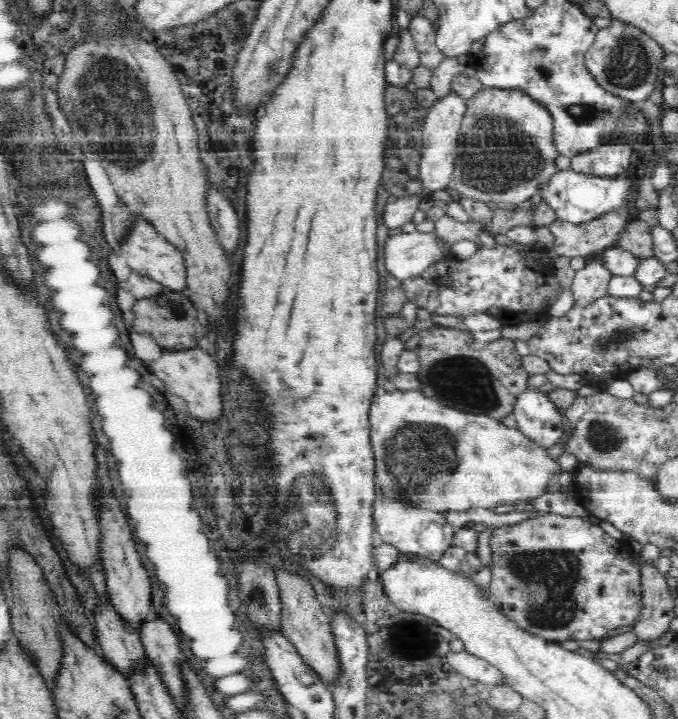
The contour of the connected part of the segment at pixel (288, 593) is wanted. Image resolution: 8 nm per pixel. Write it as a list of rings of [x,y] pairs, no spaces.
[[[272,568],[279,590],[279,601],[282,610],[279,612],[280,627],[283,634],[302,656],[303,662],[312,666],[321,677],[325,677],[330,685],[338,676],[338,663],[336,663],[336,649],[334,649],[334,637],[329,627],[329,617],[326,614],[326,606],[318,600],[318,593],[310,580],[298,572],[290,572],[282,568]]]

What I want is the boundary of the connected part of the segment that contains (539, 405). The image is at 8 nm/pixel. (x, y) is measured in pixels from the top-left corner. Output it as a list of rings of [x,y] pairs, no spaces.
[[[527,386],[518,395],[513,413],[518,429],[550,450],[565,432],[561,412],[548,393]]]

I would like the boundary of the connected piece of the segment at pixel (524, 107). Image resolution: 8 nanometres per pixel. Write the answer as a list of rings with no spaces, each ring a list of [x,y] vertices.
[[[480,87],[480,90],[465,101],[454,155],[456,165],[451,187],[463,197],[500,207],[517,208],[523,202],[536,200],[537,191],[558,171],[556,160],[561,152],[554,144],[553,120],[548,105],[534,99],[528,91],[518,88]]]

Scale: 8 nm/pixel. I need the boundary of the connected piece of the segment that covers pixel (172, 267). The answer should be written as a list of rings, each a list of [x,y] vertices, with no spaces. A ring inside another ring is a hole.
[[[150,224],[135,227],[126,243],[120,245],[118,249],[117,247],[113,247],[113,250],[119,256],[123,256],[127,260],[131,270],[140,276],[160,282],[160,284],[163,284],[171,292],[187,294],[189,284],[183,253],[162,234],[156,233],[156,230]]]

